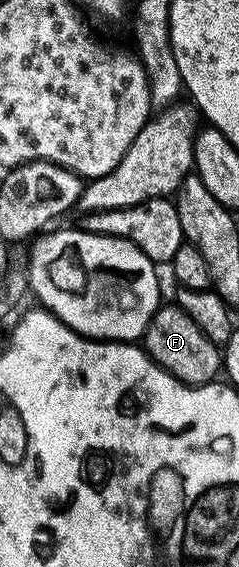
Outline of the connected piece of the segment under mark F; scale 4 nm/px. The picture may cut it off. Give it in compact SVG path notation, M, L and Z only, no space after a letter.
M173 303L162 304L153 314L143 336L143 349L165 371L171 372L177 380L189 386L201 386L212 382L223 367L223 353L220 346L210 341L198 329L195 321Z

